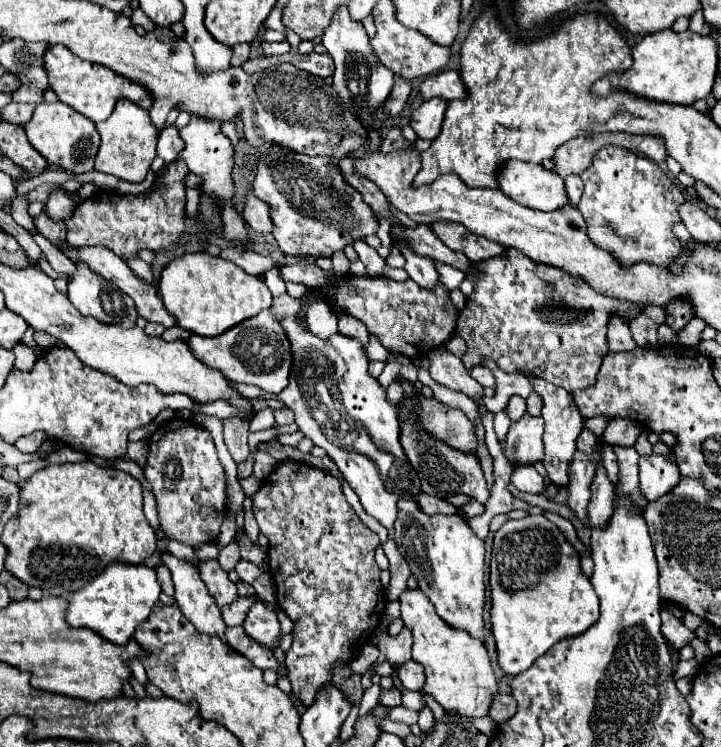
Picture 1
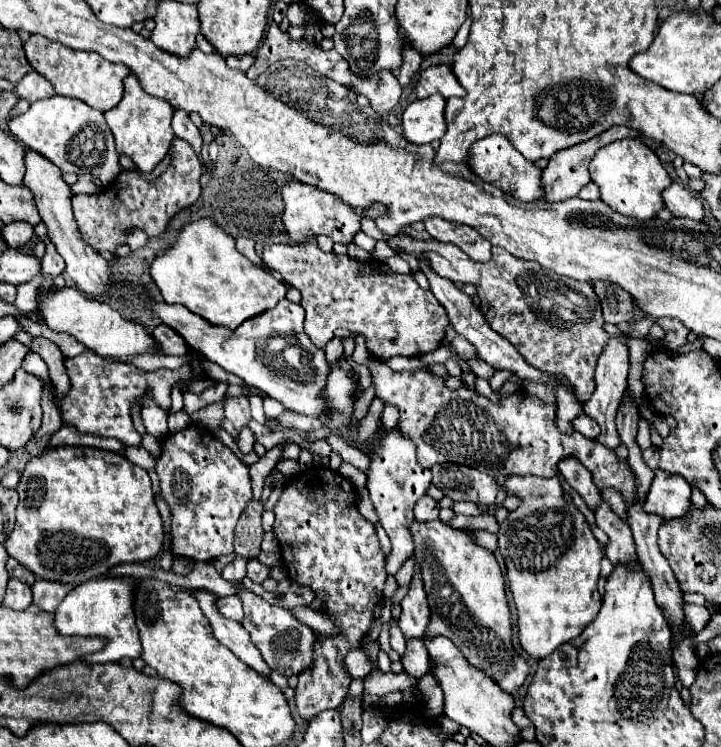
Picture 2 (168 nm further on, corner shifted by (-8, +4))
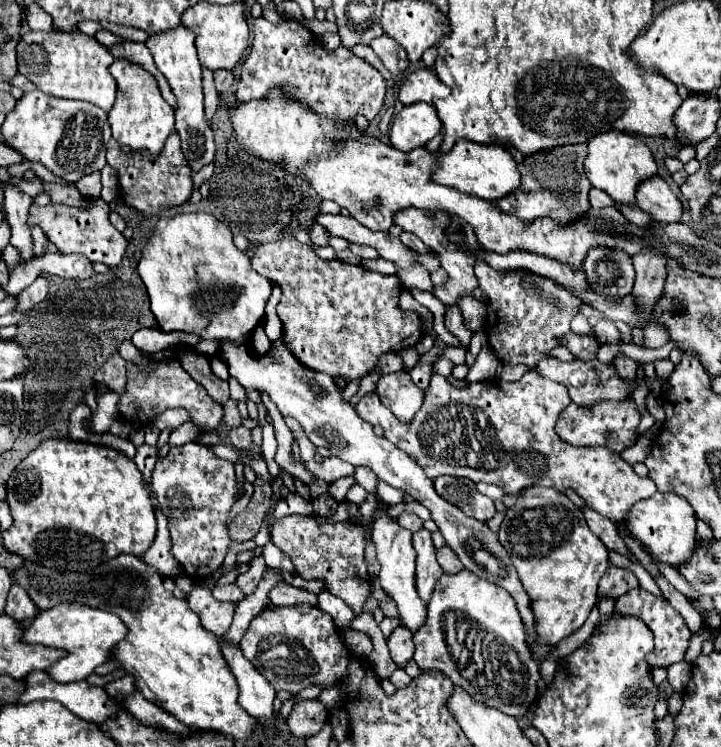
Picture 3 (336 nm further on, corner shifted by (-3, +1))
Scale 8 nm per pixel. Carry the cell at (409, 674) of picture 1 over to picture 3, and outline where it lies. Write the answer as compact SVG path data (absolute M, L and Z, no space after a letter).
M399 626L393 630L391 638L387 640L387 646L391 650L391 658L399 668L405 668L409 660L413 660L413 634L405 626Z

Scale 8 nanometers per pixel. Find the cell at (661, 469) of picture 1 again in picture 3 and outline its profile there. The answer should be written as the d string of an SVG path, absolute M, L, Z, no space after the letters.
M655 492L651 498L635 504L625 518L625 528L635 534L655 558L675 568L687 562L697 540L695 512L691 510L691 504L687 502L687 498L673 492Z

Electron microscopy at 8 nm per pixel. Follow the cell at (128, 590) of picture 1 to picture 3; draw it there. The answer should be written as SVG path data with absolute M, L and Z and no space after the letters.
M61 602L51 610L43 610L37 614L35 622L25 630L23 642L43 644L51 648L63 648L69 654L47 668L55 682L77 682L85 680L95 672L97 666L105 664L113 656L113 648L127 636L127 626L111 612L103 612L99 608L85 606L81 602Z

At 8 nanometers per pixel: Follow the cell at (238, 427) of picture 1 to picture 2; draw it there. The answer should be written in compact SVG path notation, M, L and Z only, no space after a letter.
M246 395L240 397L224 397L224 417L234 423L236 429L242 429L248 425L250 417L250 403Z

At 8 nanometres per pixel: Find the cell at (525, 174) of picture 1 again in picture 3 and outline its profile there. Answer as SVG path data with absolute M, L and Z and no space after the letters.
M459 140L451 152L441 154L437 152L437 170L433 172L433 180L437 184L445 184L451 188L457 188L461 192L467 194L475 194L479 198L487 198L487 200L501 200L513 192L519 190L521 186L521 174L517 168L517 162L513 158L513 154L499 144L475 144L471 140Z

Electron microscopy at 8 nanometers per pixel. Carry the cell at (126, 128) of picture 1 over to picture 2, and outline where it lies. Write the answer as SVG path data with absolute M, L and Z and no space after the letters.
M128 75L124 79L124 97L116 105L116 109L106 111L106 123L114 133L118 153L128 155L142 173L150 173L166 157L166 151L174 139L174 131L170 127L172 115L174 109L170 107L170 103L148 95L140 87L136 75Z

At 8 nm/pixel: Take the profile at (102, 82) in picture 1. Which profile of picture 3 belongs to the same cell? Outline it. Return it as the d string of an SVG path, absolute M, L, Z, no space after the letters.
M27 32L17 46L19 74L29 78L41 92L91 102L105 112L111 110L115 102L117 82L109 72L111 62L115 62L113 54L101 46L93 36L81 32Z

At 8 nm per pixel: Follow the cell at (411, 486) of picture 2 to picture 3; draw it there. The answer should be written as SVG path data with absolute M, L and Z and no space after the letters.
M383 504L371 526L373 544L377 548L377 560L381 564L377 578L381 582L381 588L395 600L399 608L401 624L415 632L427 618L427 606L423 604L423 600L417 596L417 590L415 590L415 550L411 544L411 532L405 530L395 518L391 518L387 510L389 506Z

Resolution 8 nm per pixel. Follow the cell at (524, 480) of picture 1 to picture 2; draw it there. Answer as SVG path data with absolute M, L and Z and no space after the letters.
M534 475L524 477L508 477L500 483L500 487L520 499L520 505L506 521L500 523L498 531L498 547L504 555L508 567L508 585L514 595L514 603L518 609L518 629L520 629L520 645L522 649L534 657L548 657L558 645L578 637L588 623L598 615L602 601L598 593L600 579L600 561L604 557L604 547L594 537L586 517L574 503L564 499L564 489L558 477L542 479Z

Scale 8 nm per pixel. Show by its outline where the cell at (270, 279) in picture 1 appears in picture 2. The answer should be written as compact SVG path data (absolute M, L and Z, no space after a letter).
M282 299L274 309L264 311L264 315L258 315L256 319L248 319L248 323L242 323L236 329L212 327L212 323L192 315L182 305L154 303L154 311L162 323L180 333L194 351L238 375L244 383L262 389L268 397L280 401L288 411L304 413L308 417L320 417L330 411L330 405L324 397L330 365L324 357L324 351L314 347L302 329L302 305Z

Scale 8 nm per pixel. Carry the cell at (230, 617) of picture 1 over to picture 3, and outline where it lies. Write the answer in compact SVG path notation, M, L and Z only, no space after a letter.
M195 582L191 596L189 596L189 608L193 612L197 612L201 618L201 624L217 636L223 636L229 630L233 616L235 616L235 606L237 606L235 602L215 600L211 596L211 592L197 586L197 582Z

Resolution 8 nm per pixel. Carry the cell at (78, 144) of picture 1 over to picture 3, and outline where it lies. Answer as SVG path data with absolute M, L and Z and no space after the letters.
M41 90L23 94L17 100L13 112L7 114L1 134L5 144L23 154L25 160L41 162L45 168L67 182L77 182L85 174L99 172L107 164L105 150L107 142L111 140L107 112L81 100L61 100L47 96Z

